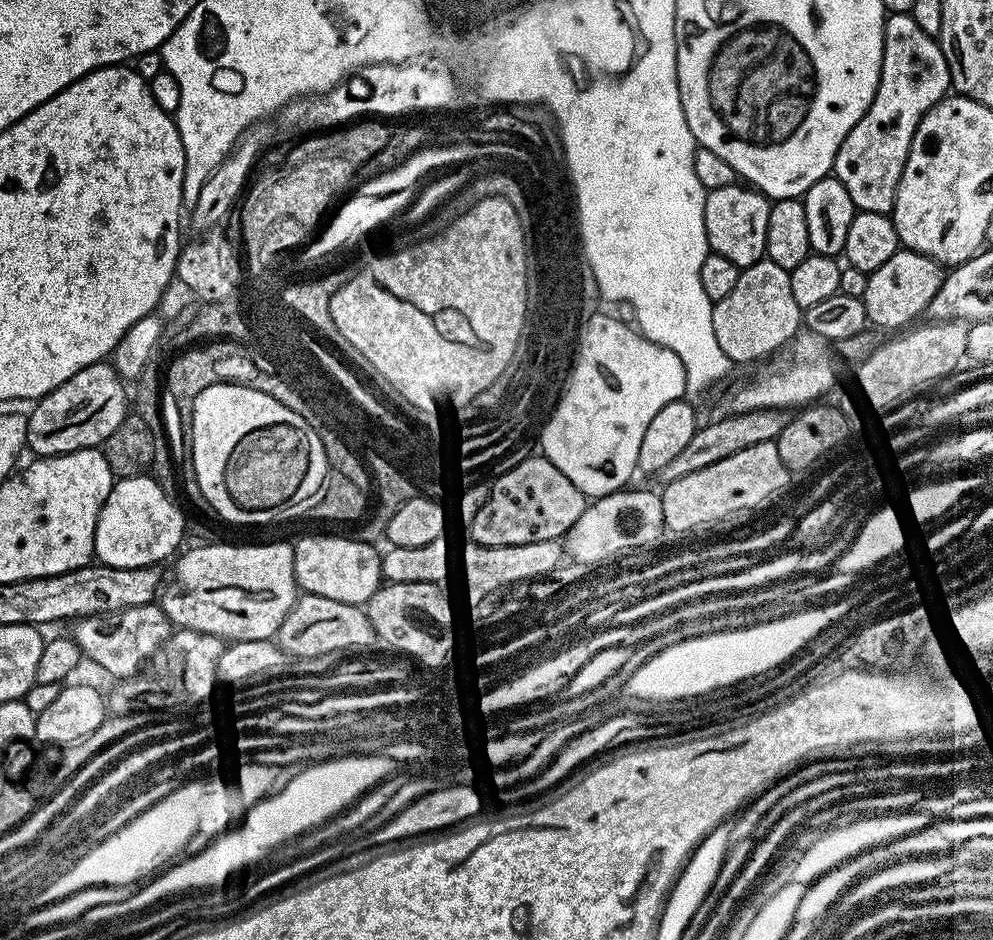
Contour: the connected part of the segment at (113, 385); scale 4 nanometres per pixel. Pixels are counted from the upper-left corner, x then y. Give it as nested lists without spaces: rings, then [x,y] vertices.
[[[111,363],[91,364],[78,370],[78,374],[74,374],[74,378],[62,382],[62,386],[58,386],[50,394],[41,396],[31,405],[32,413],[27,413],[26,416],[28,422],[27,451],[29,453],[32,451],[33,457],[43,458],[70,454],[87,448],[100,448],[104,441],[110,438],[110,434],[114,434],[114,430],[118,430],[118,426],[125,416],[129,415],[130,392],[129,389],[127,392],[124,387],[126,387],[125,381]]]

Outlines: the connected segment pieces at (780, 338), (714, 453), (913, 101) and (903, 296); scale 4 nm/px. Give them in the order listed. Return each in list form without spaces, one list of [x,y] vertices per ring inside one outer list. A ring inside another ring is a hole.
[[[767,258],[743,269],[734,290],[713,303],[712,321],[714,338],[729,361],[748,364],[779,352],[802,328],[802,310],[790,290],[789,269]]]
[[[774,408],[735,412],[721,417],[721,420],[716,420],[713,424],[701,423],[697,427],[694,438],[690,438],[690,443],[666,466],[662,466],[662,470],[655,472],[654,480],[657,480],[657,485],[663,486],[678,478],[686,478],[686,474],[694,474],[694,470],[714,466],[714,462],[722,462],[722,458],[730,458],[730,454],[738,454],[738,450],[758,446],[758,442],[774,442],[778,434],[782,434],[786,423],[785,413]]]
[[[891,13],[884,21],[884,45],[878,90],[866,114],[854,126],[854,130],[846,134],[844,147],[838,150],[836,160],[832,164],[832,172],[836,179],[842,182],[842,186],[846,186],[846,194],[850,194],[852,204],[857,210],[883,216],[891,213],[898,194],[898,182],[902,178],[902,170],[906,166],[914,134],[918,130],[918,122],[922,122],[925,114],[949,95],[951,88],[950,66],[942,54],[939,39],[926,34],[926,30],[922,30],[922,26],[918,26],[918,22],[914,22],[909,13]]]
[[[897,250],[889,260],[882,262],[882,266],[878,266],[878,270],[868,273],[863,301],[869,321],[880,328],[907,329],[913,322],[921,319],[920,315],[923,317],[927,313],[945,275],[945,269],[934,258],[917,252]]]

